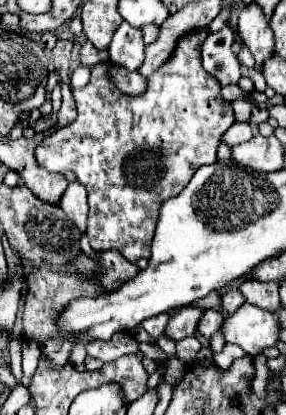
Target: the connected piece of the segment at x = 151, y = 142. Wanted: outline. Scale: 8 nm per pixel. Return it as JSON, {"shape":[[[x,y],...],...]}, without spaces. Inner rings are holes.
{"shape":[[[208,29],[184,37],[170,61],[148,77],[148,91],[142,97],[128,97],[110,83],[108,62],[94,65],[92,79],[82,89],[72,89],[78,117],[72,125],[58,129],[38,145],[38,163],[54,173],[74,171],[76,179],[88,189],[88,239],[96,251],[116,249],[130,263],[150,255],[154,225],[158,221],[158,203],[182,191],[198,167],[216,163],[220,137],[234,123],[228,101],[220,97],[220,85],[202,69],[200,47],[208,37]]]}

